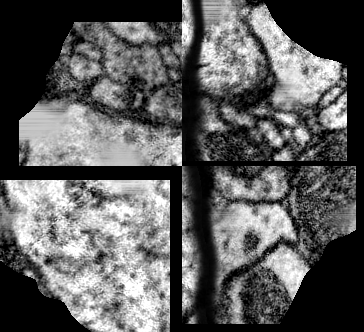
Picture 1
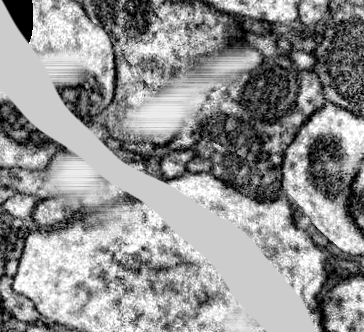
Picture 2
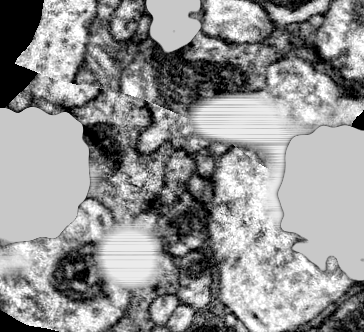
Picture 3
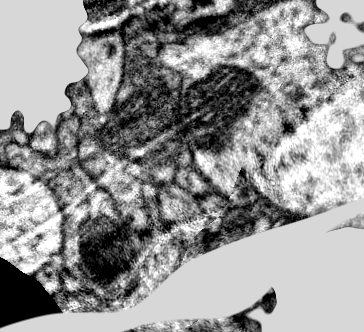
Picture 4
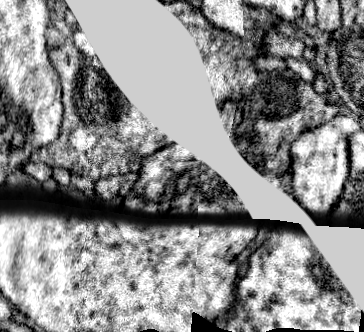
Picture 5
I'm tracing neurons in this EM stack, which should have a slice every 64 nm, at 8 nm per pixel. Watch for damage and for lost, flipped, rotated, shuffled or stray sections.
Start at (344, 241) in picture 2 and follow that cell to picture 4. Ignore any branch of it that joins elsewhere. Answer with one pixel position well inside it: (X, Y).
(100, 58)

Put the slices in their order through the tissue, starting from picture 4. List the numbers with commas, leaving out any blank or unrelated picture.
4, 3, 5, 1, 2

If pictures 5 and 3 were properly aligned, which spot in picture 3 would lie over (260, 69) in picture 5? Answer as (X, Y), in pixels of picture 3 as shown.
(140, 50)

